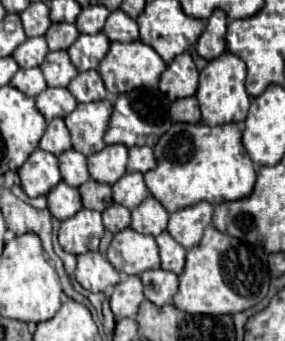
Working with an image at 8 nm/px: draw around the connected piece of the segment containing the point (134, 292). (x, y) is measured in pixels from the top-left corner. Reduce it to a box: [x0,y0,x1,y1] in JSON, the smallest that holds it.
[111,275,143,319]

